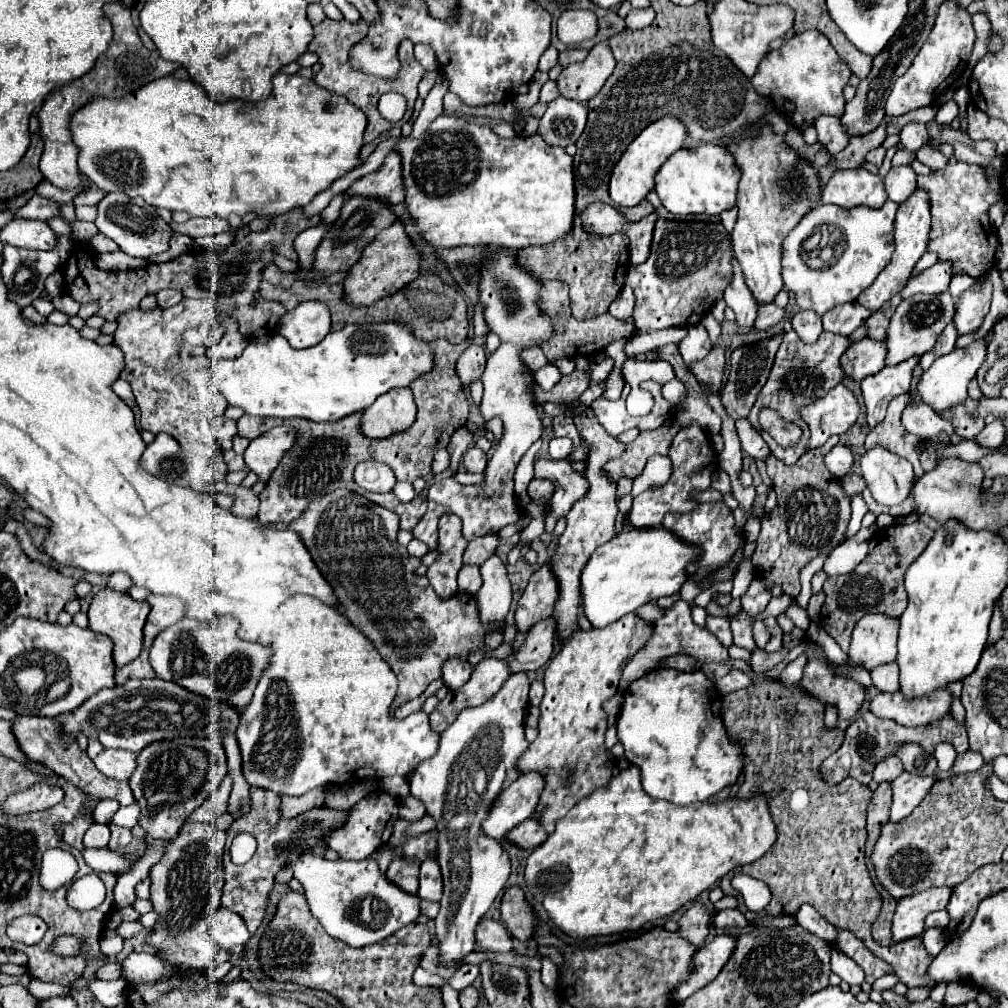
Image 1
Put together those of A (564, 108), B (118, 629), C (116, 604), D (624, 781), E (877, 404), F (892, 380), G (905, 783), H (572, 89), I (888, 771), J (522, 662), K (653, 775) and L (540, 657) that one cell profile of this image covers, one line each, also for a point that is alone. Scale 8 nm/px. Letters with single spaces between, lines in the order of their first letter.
A
B C
D
E F
G
H
I
J L
K

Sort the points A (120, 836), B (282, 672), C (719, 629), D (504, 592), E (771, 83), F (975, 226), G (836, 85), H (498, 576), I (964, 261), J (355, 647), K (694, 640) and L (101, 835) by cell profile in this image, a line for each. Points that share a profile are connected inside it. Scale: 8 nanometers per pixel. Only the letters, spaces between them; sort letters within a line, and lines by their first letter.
A
B J
C
D H
E G
F I
K
L

